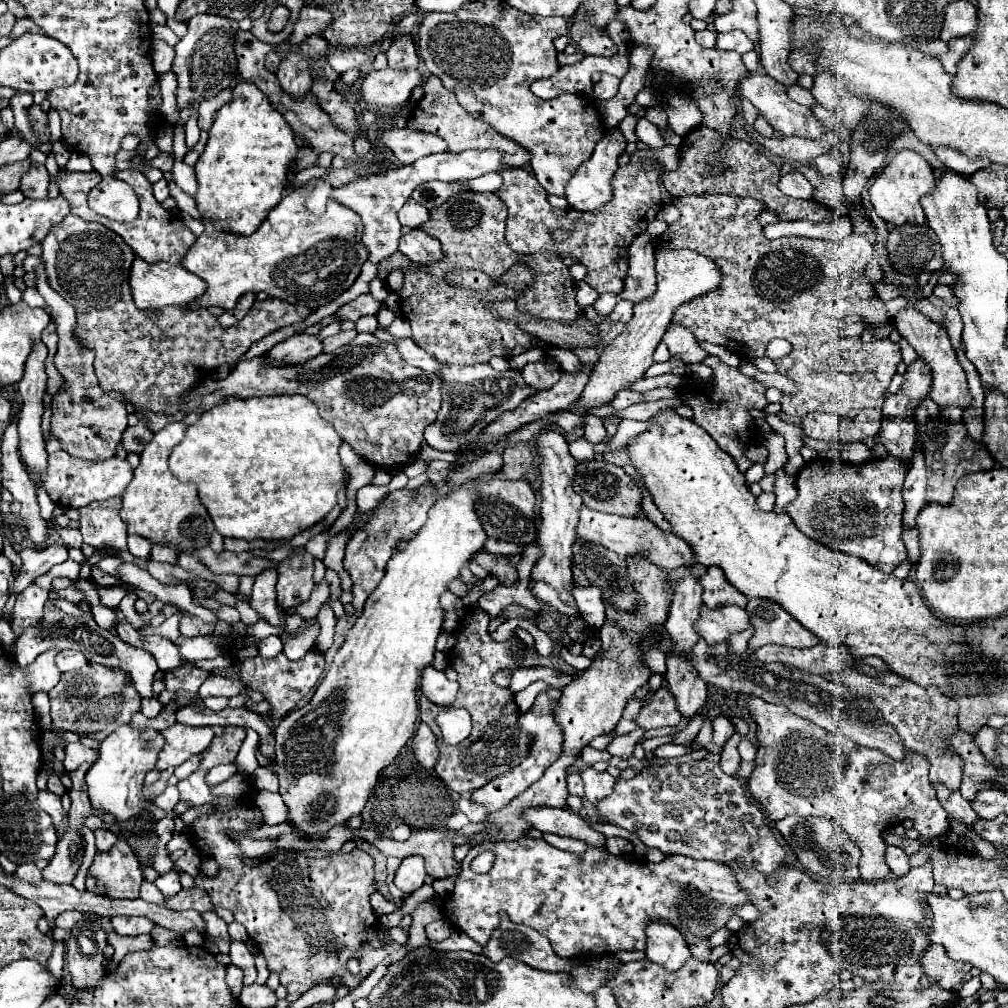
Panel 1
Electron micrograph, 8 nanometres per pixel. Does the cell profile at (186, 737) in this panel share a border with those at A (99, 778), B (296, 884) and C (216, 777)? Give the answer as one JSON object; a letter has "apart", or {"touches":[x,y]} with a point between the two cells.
{"A":{"touches":[160,750]},"B":{"touches":[207,746]},"C":"apart"}

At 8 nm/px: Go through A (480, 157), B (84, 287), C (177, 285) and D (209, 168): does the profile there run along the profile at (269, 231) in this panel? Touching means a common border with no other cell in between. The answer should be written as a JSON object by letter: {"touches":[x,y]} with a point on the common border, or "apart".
{"A":{"touches":[341,204]},"B":{"touches":[291,303]},"C":{"touches":[199,278]},"D":{"touches":[238,234]}}

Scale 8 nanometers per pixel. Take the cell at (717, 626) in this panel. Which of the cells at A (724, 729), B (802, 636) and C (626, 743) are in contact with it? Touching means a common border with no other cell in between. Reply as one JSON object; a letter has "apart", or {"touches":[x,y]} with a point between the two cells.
{"A":"apart","B":{"touches":[748,617]},"C":"apart"}

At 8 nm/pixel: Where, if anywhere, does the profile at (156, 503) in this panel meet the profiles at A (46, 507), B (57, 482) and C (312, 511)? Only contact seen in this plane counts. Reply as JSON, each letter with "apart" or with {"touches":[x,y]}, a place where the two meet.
{"A":"apart","B":{"touches":[129,482]},"C":{"touches":[189,481]}}

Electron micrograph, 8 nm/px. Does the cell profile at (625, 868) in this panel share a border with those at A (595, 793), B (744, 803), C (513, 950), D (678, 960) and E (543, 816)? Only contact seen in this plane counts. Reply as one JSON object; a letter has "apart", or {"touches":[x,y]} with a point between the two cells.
{"A":"apart","B":{"touches":[697,859]},"C":{"touches":[541,934]},"D":{"touches":[659,919]},"E":{"touches":[596,847]}}

